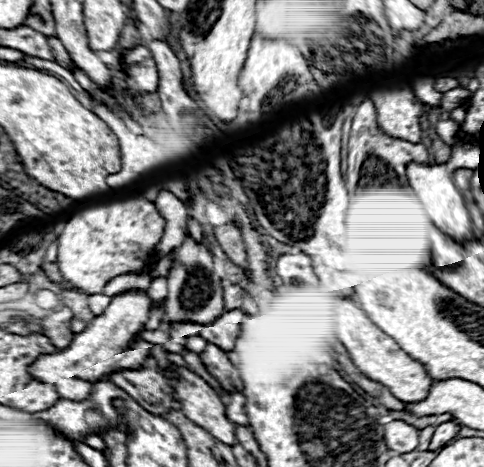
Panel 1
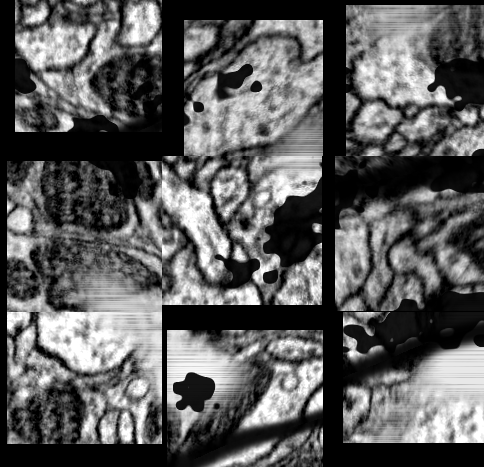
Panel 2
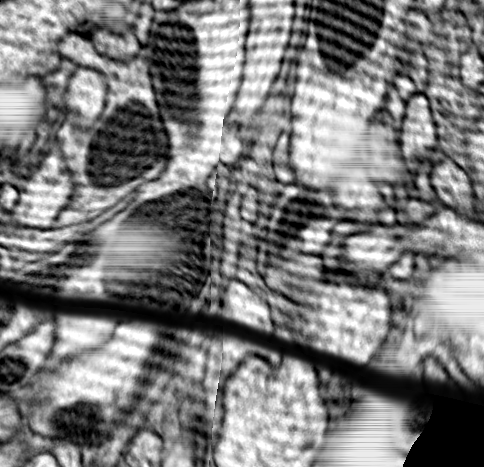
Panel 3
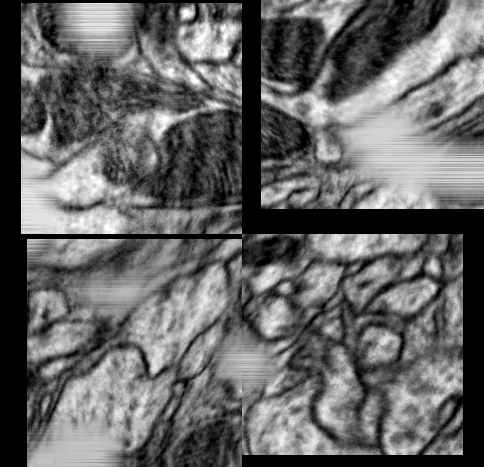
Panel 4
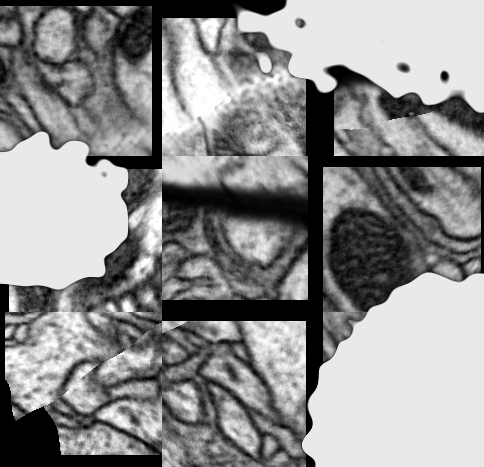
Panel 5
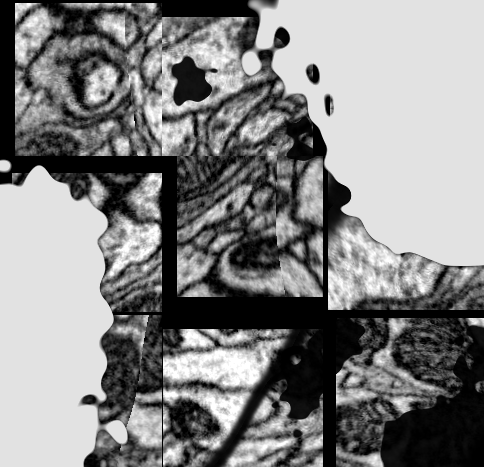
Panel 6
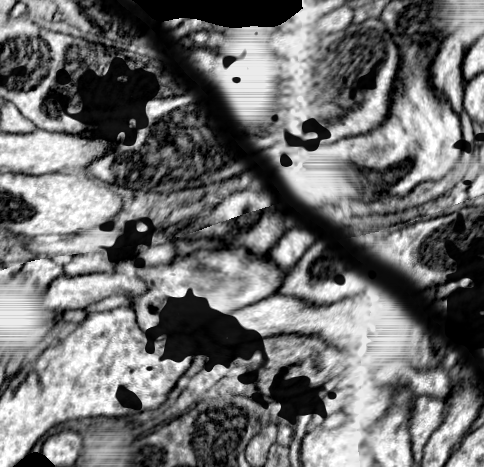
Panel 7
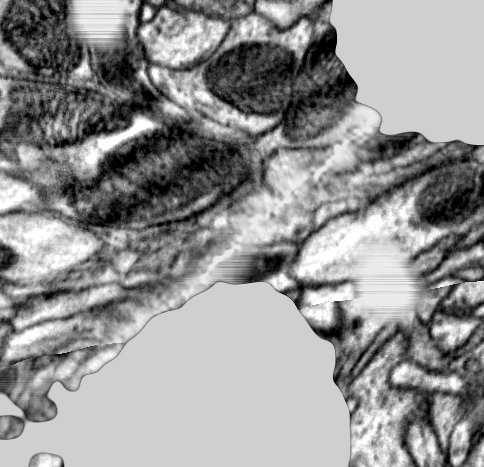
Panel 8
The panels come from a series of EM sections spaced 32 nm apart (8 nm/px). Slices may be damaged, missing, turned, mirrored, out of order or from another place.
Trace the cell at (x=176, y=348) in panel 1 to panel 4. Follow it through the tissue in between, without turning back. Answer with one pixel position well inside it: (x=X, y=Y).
(x=333, y=330)

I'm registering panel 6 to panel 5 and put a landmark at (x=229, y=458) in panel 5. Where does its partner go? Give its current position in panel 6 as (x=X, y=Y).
(x=281, y=141)

